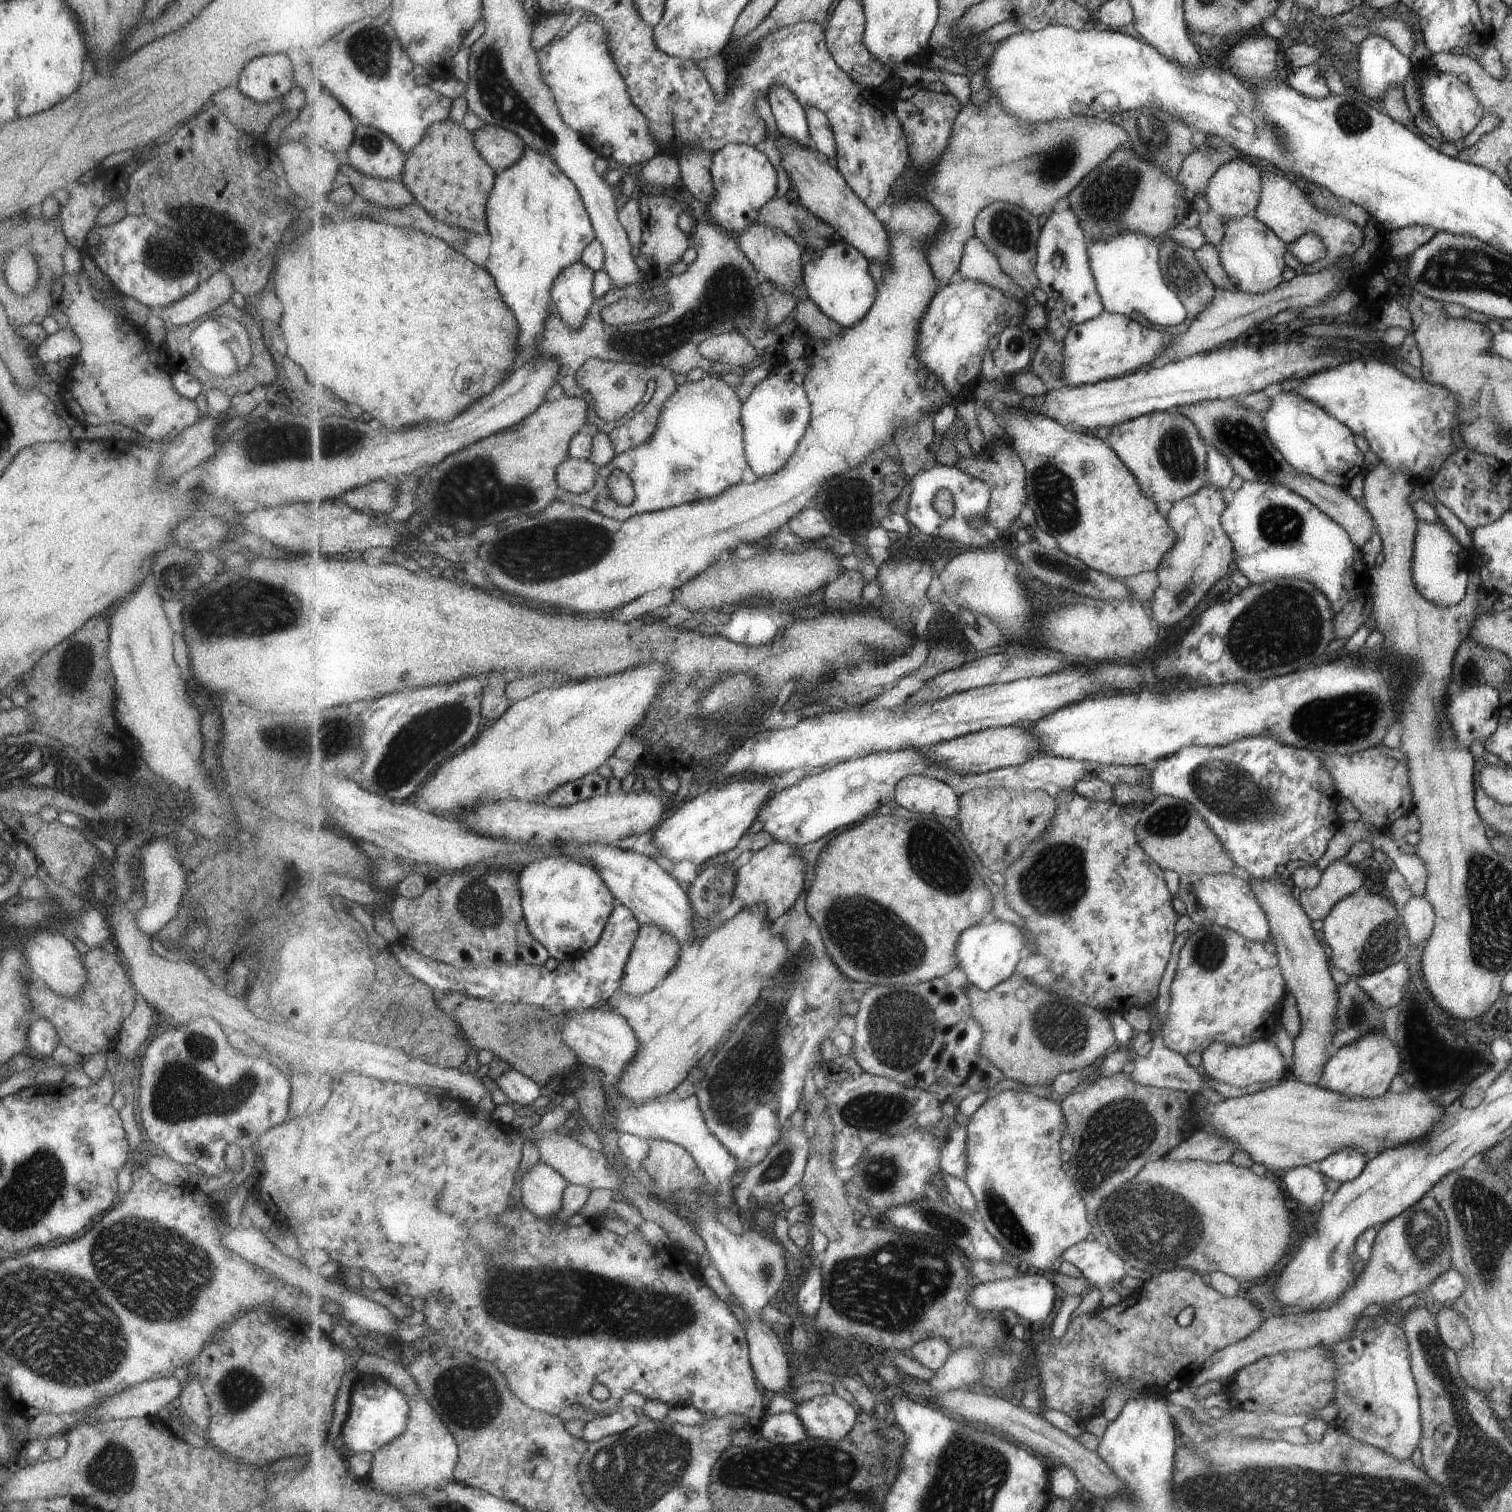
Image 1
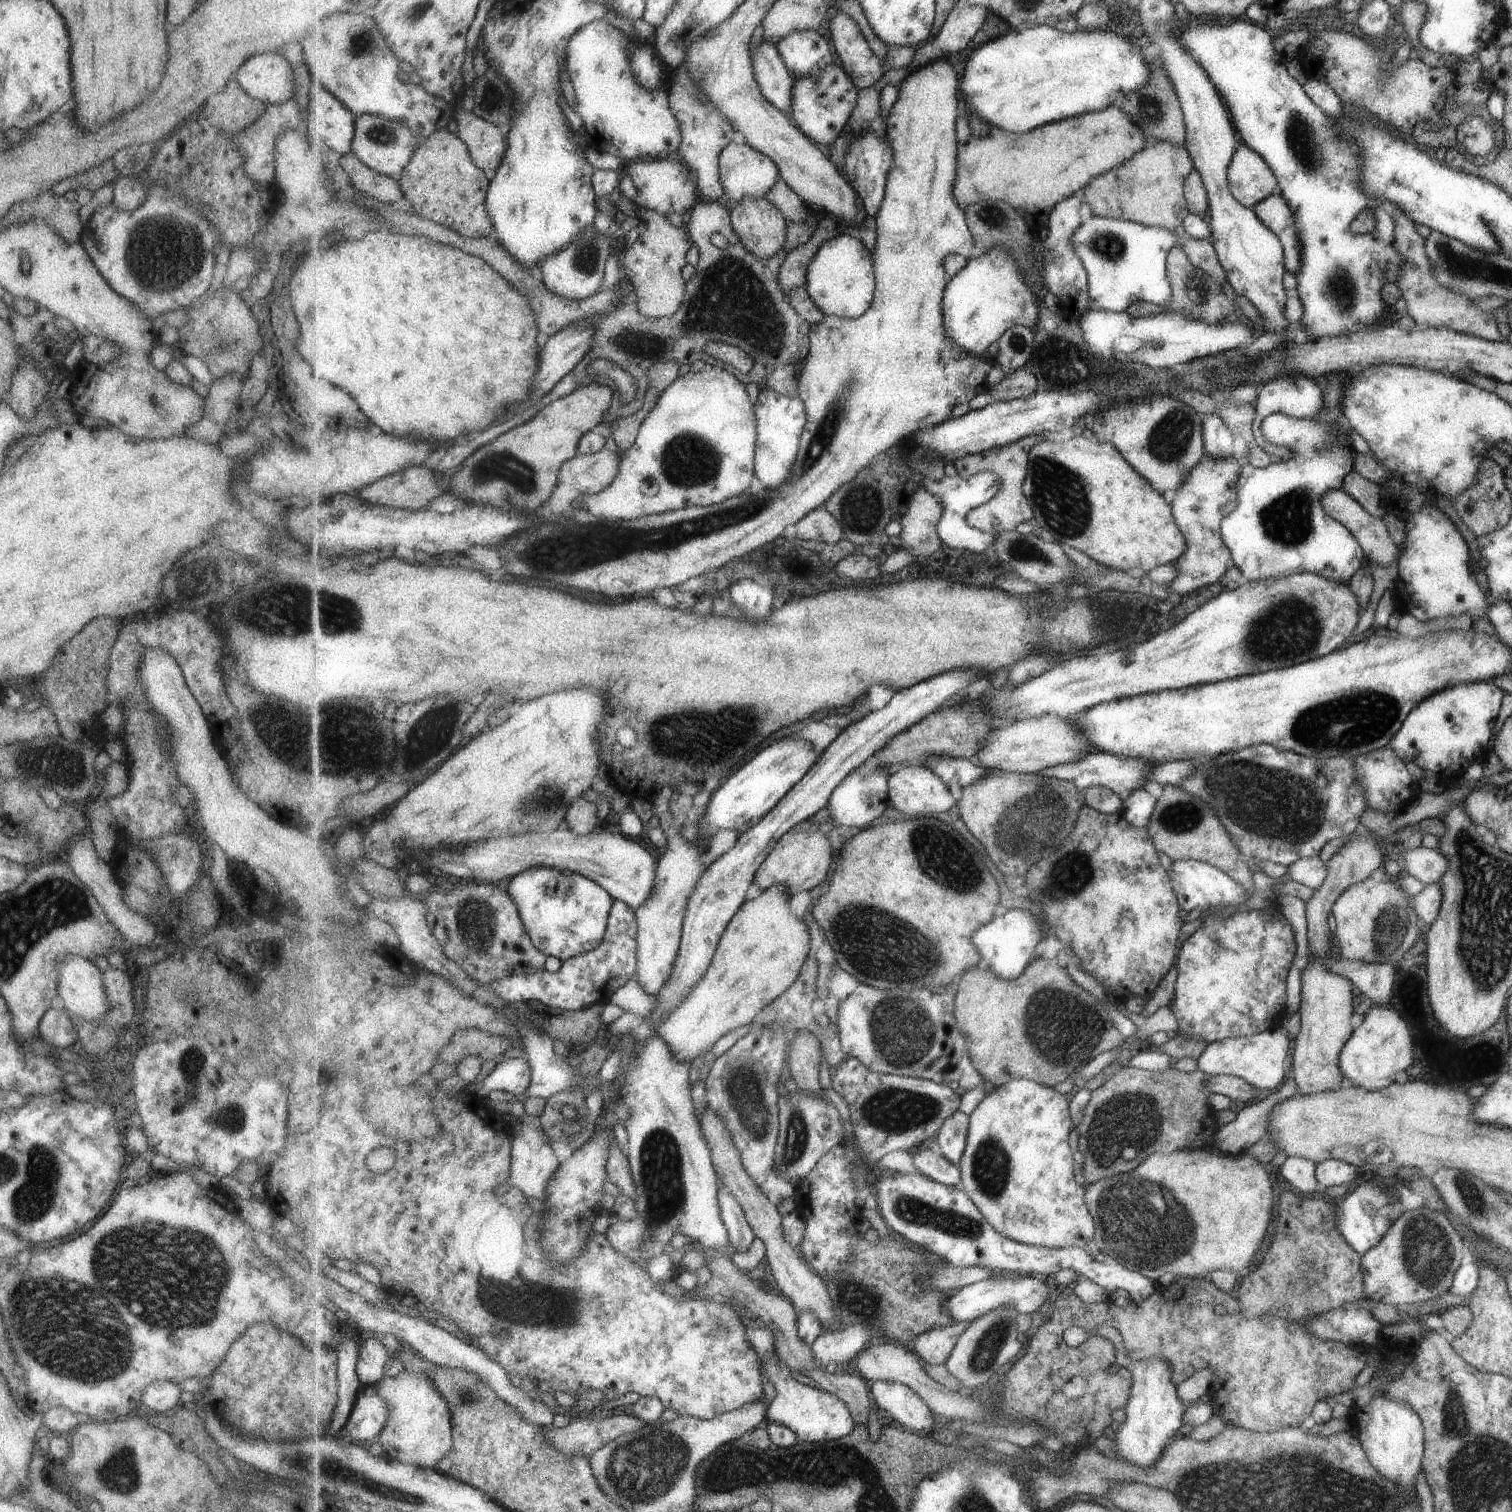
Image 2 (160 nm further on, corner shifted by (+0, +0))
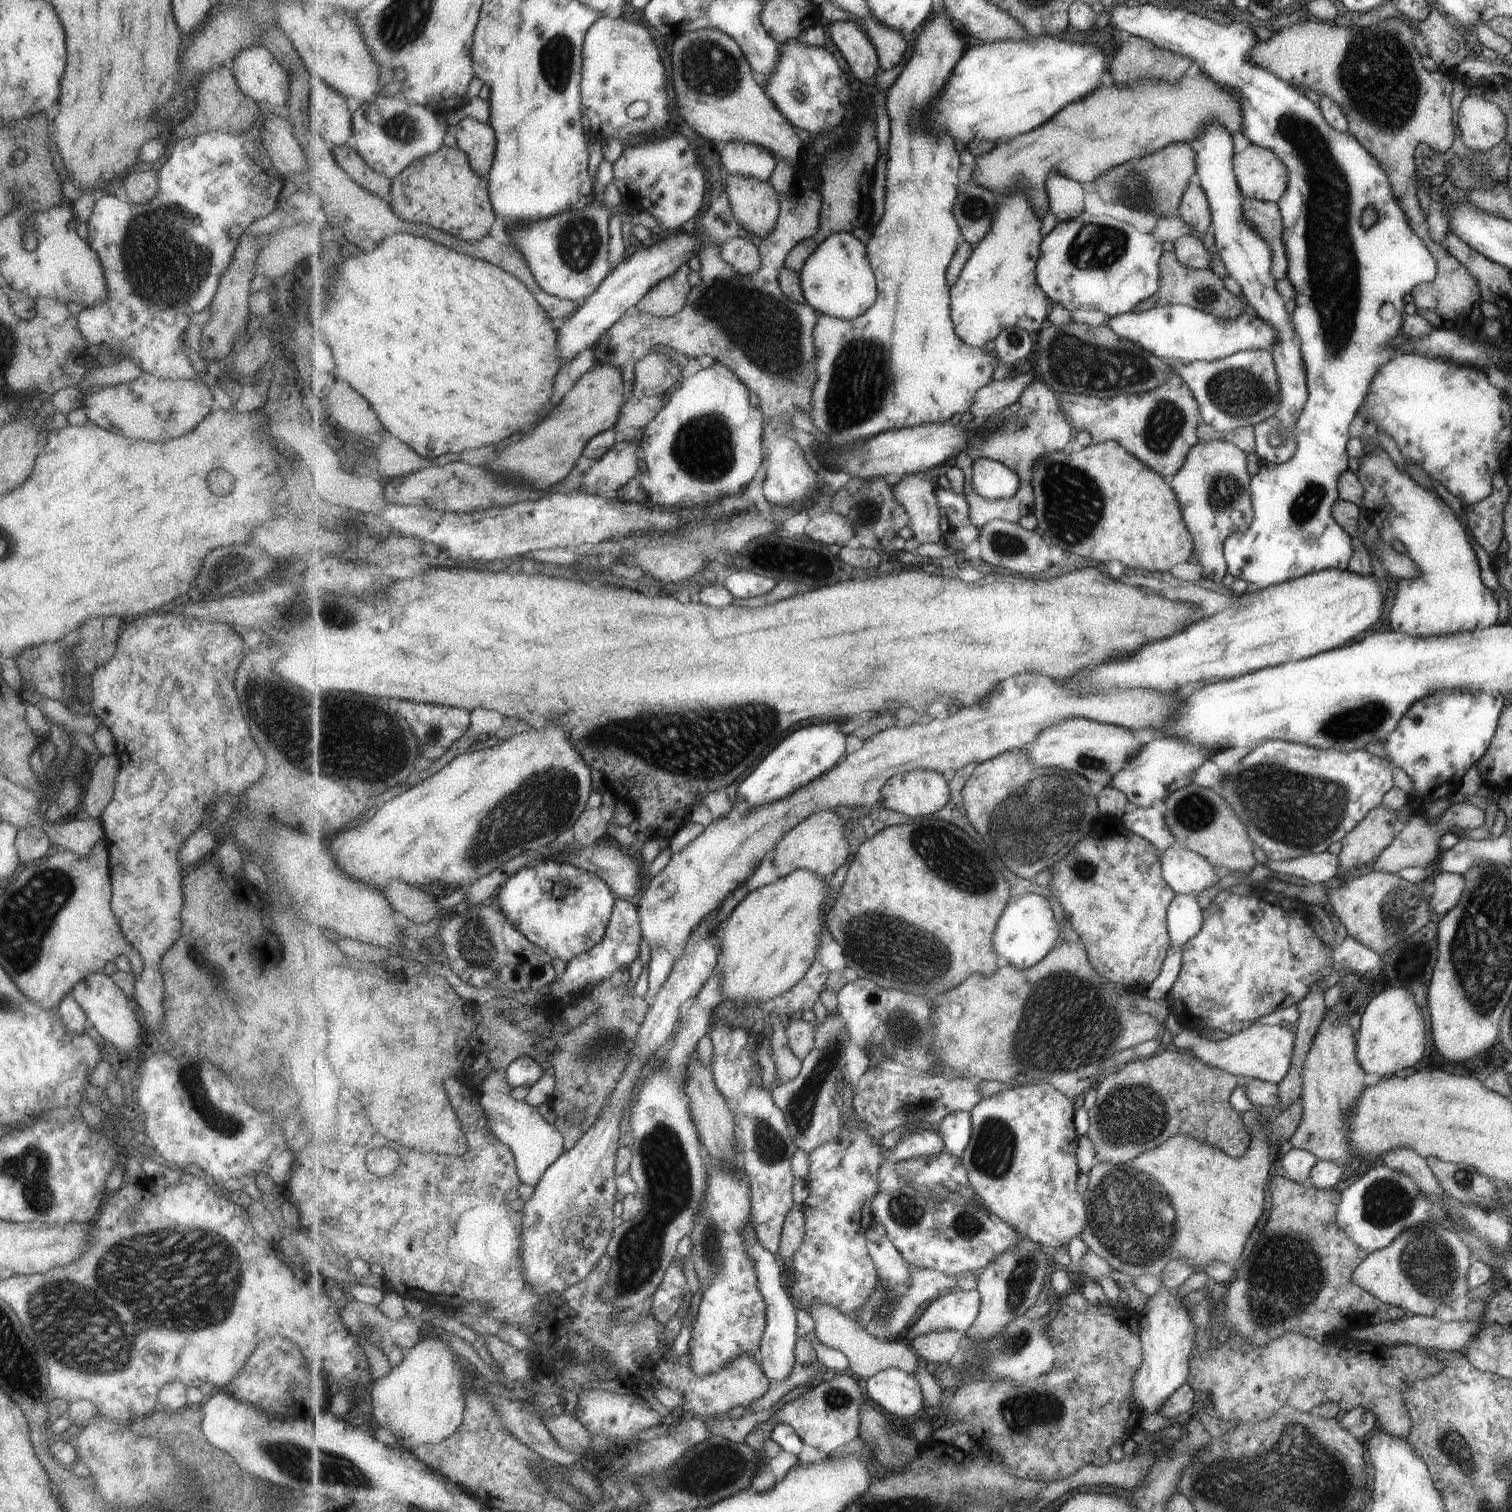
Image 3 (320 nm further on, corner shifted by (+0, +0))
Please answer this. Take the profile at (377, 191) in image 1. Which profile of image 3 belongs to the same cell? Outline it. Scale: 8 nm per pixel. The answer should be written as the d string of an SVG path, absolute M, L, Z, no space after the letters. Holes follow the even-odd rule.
M353 143L335 146L333 154L343 171L346 171L363 189L379 197L390 199L393 179L369 166L363 156L355 150Z

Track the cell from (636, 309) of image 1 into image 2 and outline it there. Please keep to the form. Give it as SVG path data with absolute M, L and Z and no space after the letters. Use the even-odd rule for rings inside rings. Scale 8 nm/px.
M639 208L640 224L637 226L639 236L629 247L624 248L621 256L625 278L636 288L636 298L640 313L646 317L670 317L675 314L686 297L686 281L683 278L683 267L687 264L685 256L689 248L694 244L685 226L675 227L669 220L668 215L659 214L651 209Z

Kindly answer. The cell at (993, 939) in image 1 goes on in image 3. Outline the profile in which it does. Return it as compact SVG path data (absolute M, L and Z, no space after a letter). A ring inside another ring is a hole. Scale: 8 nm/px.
M1025 894L1017 902L1011 903L1003 912L1002 918L999 918L998 926L993 934L994 946L998 954L1010 965L1017 966L1021 970L1029 970L1035 964L1042 962L1043 958L1056 948L1059 933L1061 930L1049 900L1039 894Z

